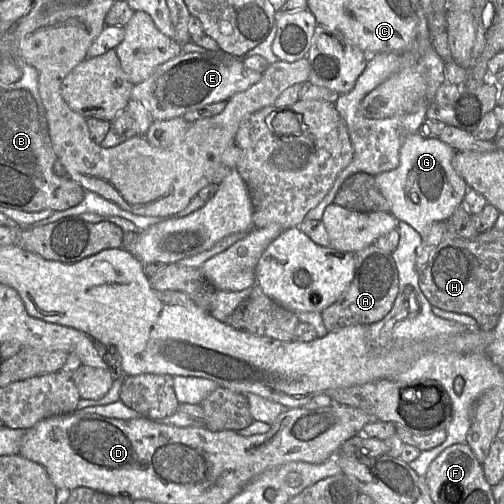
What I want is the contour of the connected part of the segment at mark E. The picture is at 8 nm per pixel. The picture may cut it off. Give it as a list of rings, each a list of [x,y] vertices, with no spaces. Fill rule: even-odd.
[[[222,51],[181,53],[173,59],[159,66],[146,80],[133,86],[131,99],[139,100],[145,104],[154,120],[168,120],[183,117],[189,111],[203,106],[228,101],[235,94],[249,89],[260,81],[262,73],[248,69],[243,58],[234,57]]]

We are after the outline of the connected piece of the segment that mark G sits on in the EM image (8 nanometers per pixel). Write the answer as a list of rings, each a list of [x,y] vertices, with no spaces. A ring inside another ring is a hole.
[[[418,133],[408,135],[401,146],[399,166],[391,171],[374,176],[381,194],[390,204],[390,213],[398,220],[408,223],[425,239],[431,226],[436,222],[446,222],[455,210],[462,205],[468,186],[452,166],[455,150],[449,145],[433,138],[424,138]]]

